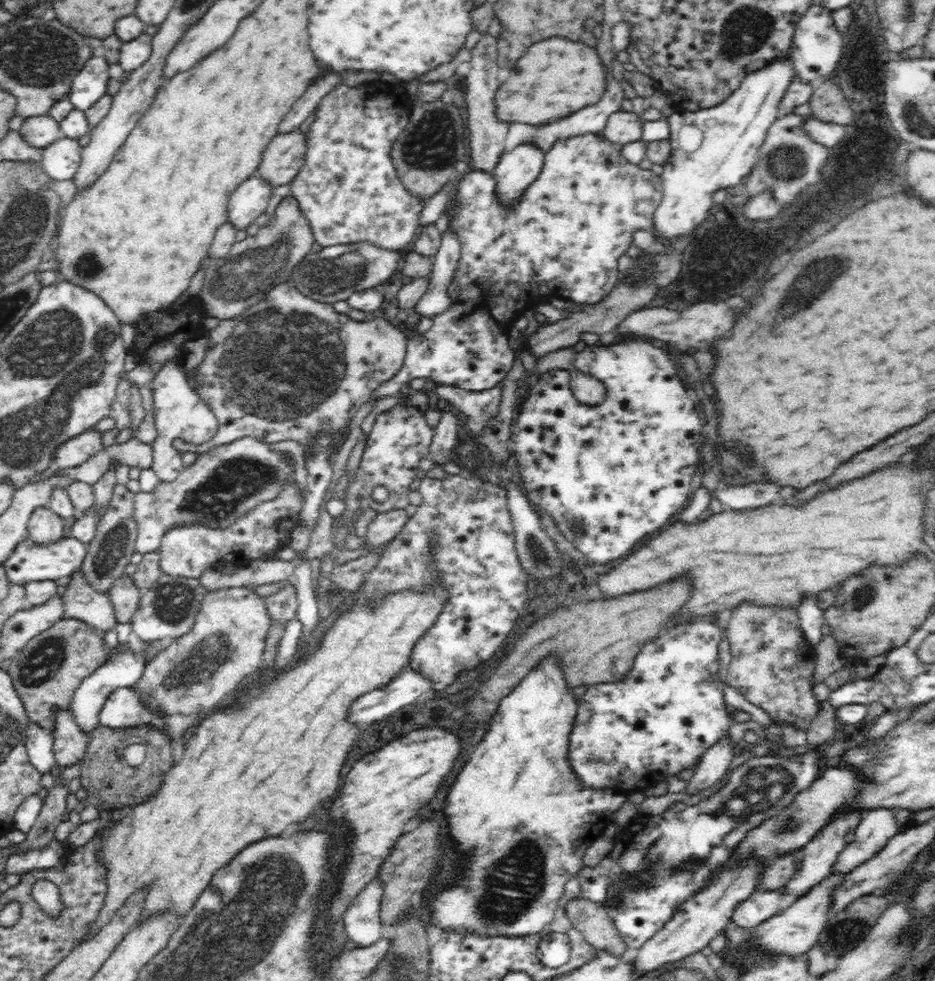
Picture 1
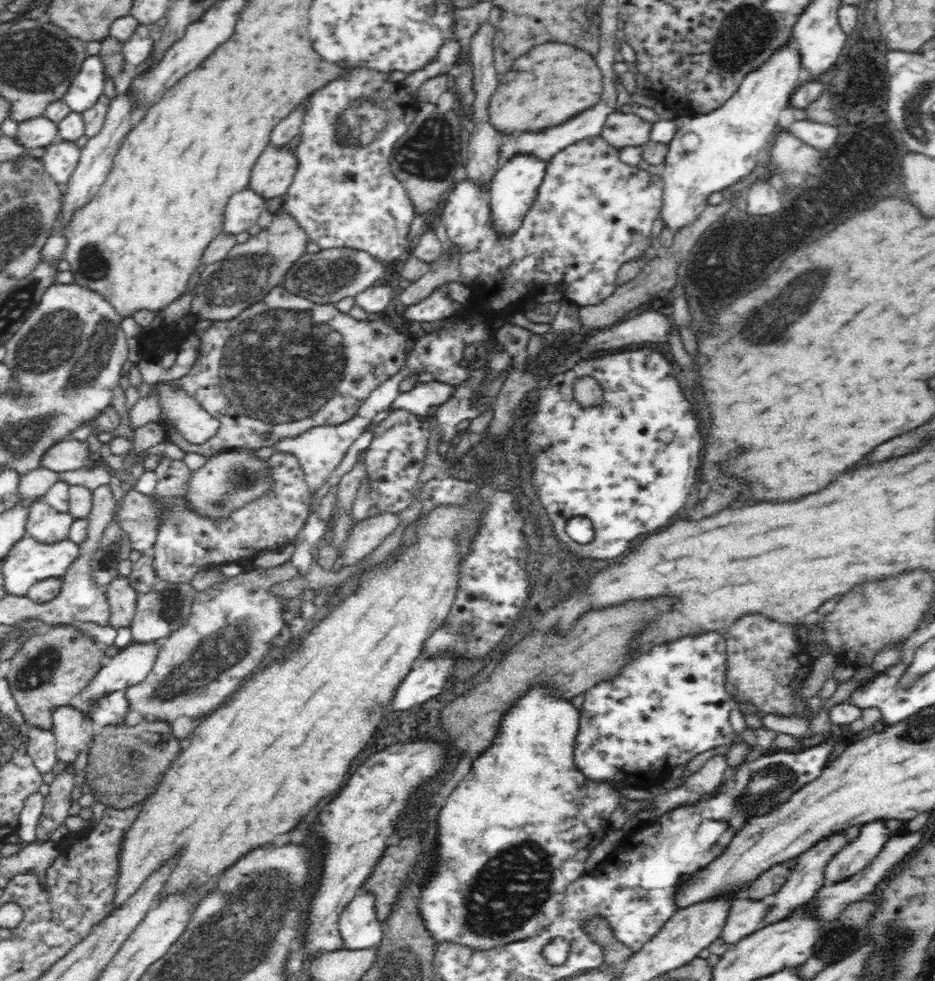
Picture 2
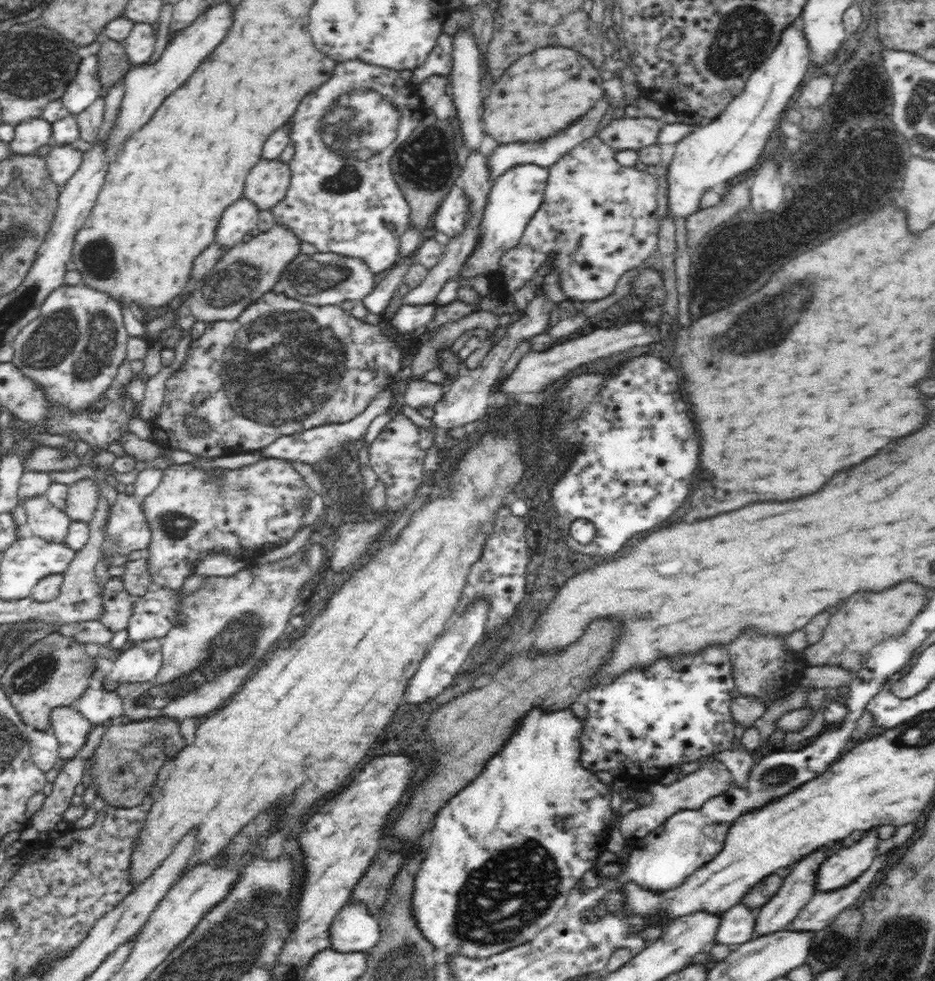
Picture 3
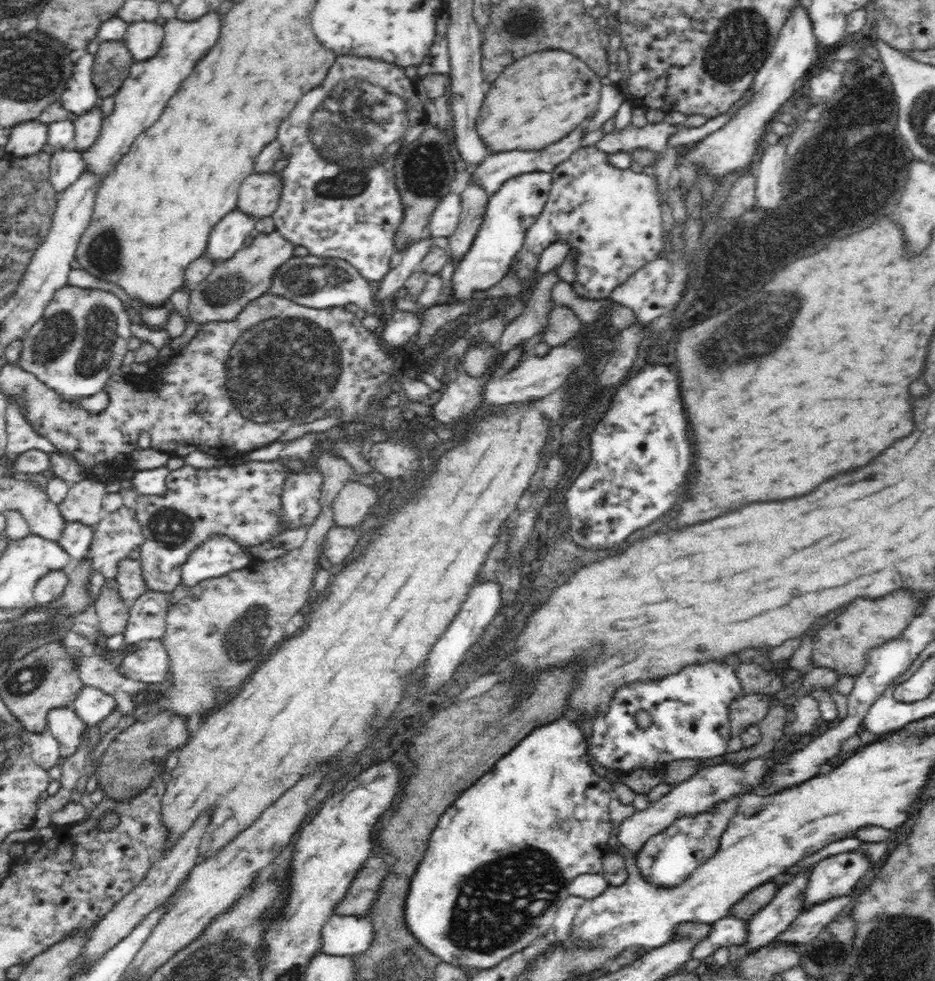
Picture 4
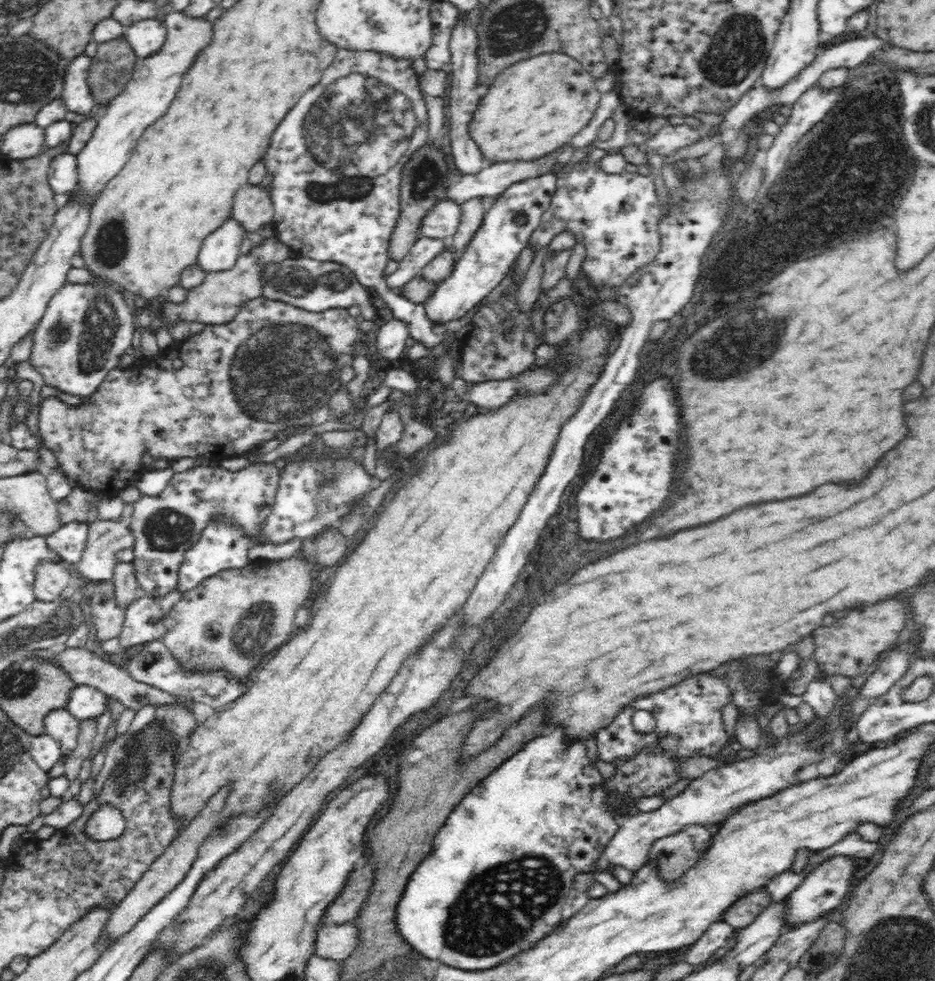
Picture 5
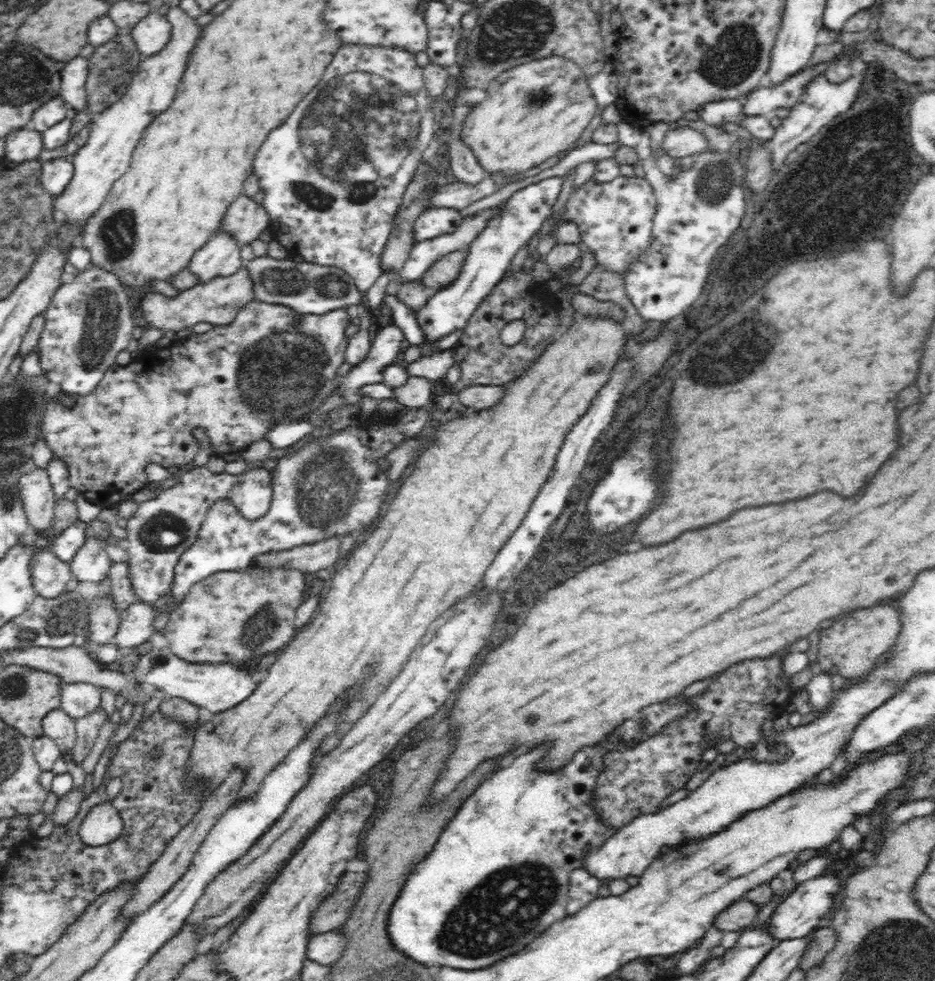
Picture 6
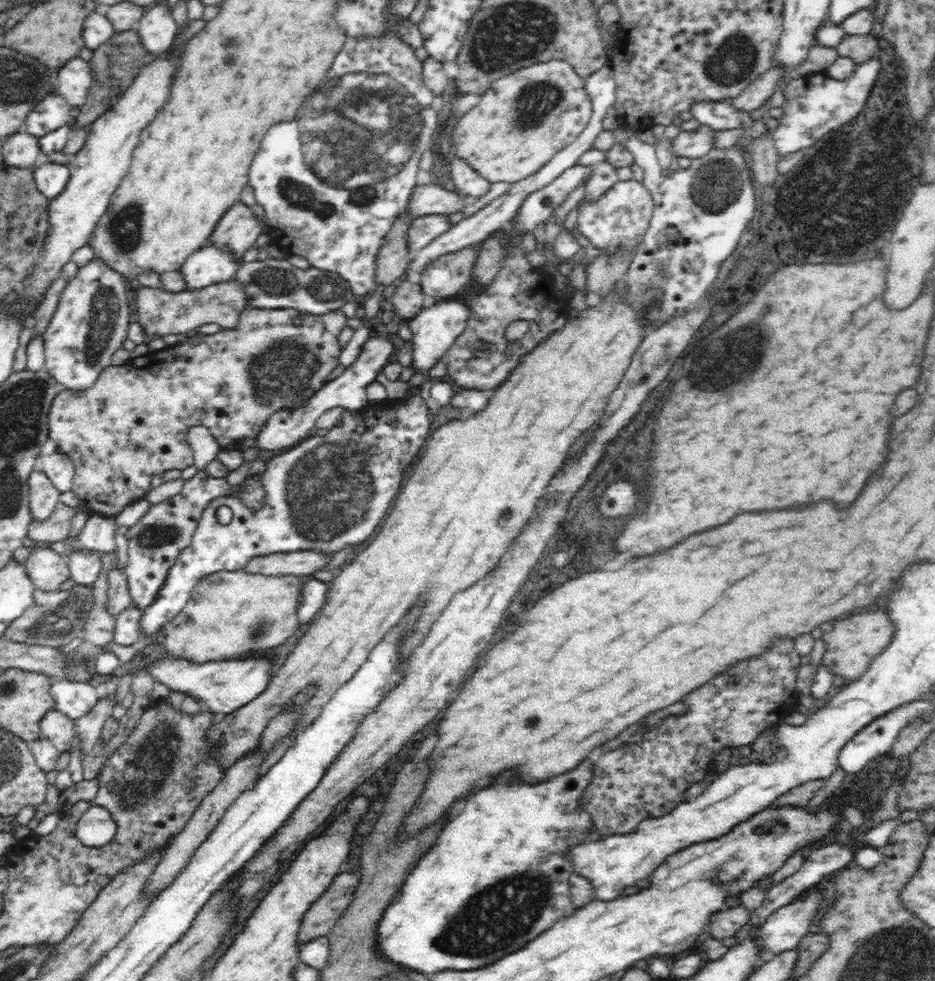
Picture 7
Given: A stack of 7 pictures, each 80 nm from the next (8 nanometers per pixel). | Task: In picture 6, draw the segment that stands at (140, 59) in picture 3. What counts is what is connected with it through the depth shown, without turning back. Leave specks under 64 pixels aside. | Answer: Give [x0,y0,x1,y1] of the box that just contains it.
[131,9,169,57]

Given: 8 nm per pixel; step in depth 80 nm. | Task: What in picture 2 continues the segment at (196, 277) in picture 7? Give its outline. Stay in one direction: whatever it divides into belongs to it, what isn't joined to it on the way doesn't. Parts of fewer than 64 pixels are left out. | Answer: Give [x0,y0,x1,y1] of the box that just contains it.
[224,187,267,235]

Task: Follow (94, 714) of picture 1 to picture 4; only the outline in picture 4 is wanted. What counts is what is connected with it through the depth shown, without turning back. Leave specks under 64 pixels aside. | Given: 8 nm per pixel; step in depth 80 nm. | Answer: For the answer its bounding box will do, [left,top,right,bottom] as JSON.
[117,639,168,684]

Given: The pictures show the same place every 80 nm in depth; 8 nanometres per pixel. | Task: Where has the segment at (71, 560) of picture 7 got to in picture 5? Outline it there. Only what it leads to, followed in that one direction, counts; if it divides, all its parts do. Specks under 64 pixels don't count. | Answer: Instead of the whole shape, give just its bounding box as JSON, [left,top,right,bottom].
[76,518,135,579]

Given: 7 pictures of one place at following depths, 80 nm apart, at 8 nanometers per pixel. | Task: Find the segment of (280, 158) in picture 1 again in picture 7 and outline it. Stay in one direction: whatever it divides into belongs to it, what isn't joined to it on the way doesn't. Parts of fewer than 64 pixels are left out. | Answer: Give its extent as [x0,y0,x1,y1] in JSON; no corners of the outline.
[209,201,262,264]

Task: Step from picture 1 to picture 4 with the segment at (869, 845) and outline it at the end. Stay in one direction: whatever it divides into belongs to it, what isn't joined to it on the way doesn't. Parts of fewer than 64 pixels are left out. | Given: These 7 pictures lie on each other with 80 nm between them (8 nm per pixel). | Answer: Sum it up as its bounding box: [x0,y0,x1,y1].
[805,850,870,908]

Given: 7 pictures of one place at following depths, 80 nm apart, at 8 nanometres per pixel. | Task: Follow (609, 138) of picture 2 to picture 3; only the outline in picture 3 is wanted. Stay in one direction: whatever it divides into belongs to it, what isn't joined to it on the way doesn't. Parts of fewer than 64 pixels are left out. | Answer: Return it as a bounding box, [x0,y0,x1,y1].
[599,115,661,151]

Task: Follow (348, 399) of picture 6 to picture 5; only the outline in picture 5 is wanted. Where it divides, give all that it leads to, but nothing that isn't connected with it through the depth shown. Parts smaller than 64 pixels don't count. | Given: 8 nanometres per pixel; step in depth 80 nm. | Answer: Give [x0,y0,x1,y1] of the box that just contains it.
[374,317,410,360]

